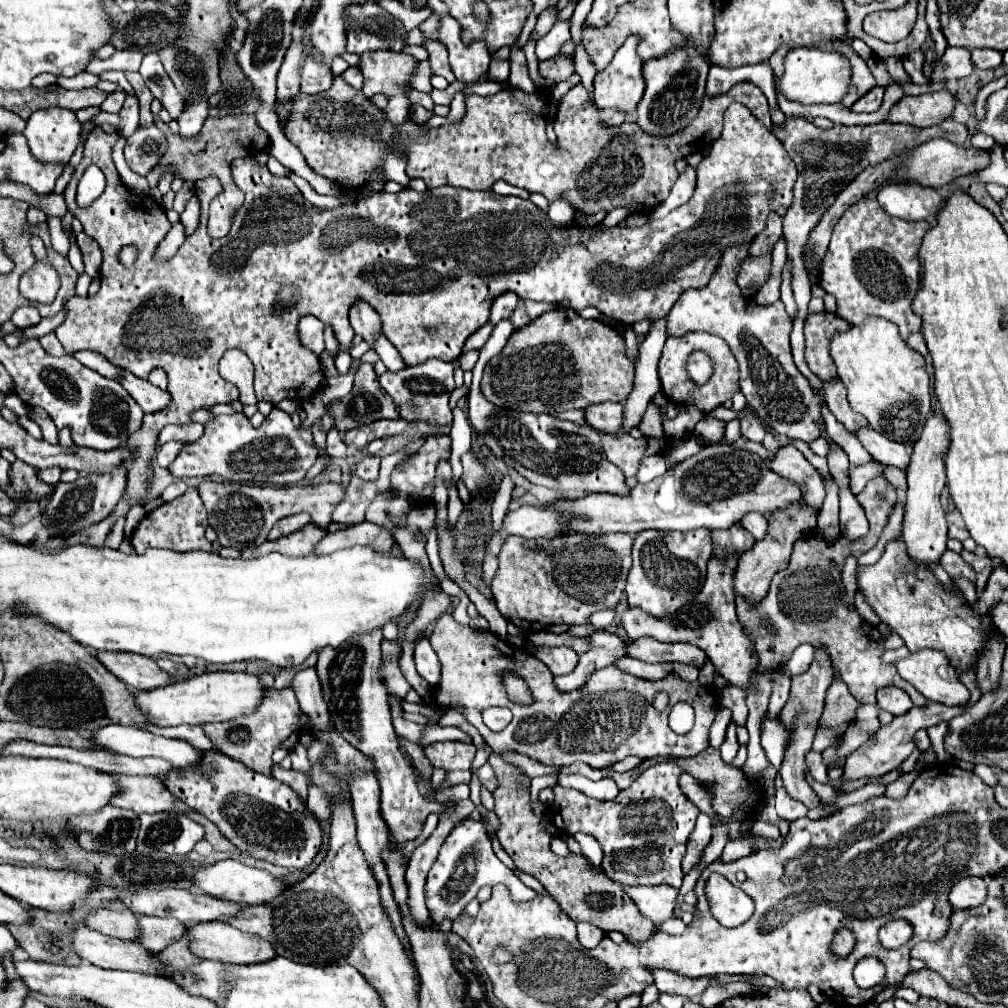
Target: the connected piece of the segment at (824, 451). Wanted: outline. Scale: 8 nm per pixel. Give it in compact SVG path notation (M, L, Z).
M819 437L819 439L815 439L813 443L809 443L809 447L811 447L817 455L821 455L821 457L827 457L833 445L837 445L837 443L835 443L835 441L831 441L831 439L825 439L825 437L823 437L823 439Z

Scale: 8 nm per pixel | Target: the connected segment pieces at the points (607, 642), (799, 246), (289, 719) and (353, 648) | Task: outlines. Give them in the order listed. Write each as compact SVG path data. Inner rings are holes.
M597 631L597 633L587 635L587 639L589 639L591 649L585 651L583 655L579 655L579 663L577 663L575 671L569 673L569 675L555 677L555 685L561 691L579 689L595 669L607 667L607 665L617 663L619 659L627 657L625 649L629 649L629 645L627 645L627 641L623 641L615 633Z
M947 117L935 127L927 129L917 129L911 125L891 125L887 121L877 123L877 125L865 125L865 127L845 127L845 125L835 125L831 129L819 129L813 123L805 119L787 119L785 127L773 127L773 133L777 139L785 145L785 151L789 157L795 161L799 177L793 187L793 203L785 213L783 219L783 235L787 237L787 255L793 259L793 293L795 293L795 303L797 303L797 315L793 321L793 331L791 331L791 349L793 349L793 361L801 373L809 371L809 365L805 361L805 335L803 335L803 323L807 317L807 305L811 299L811 285L809 277L805 275L803 269L803 245L807 241L809 231L817 225L821 215L827 211L827 207L835 201L835 197L849 185L863 169L879 165L887 159L899 157L903 149L909 149L913 145L925 143L933 137L943 137L949 139L955 145L963 145L969 137L969 129L963 123L957 123L953 117Z
M271 689L269 697L265 697L265 701L261 701L261 705L257 707L257 713L251 713L249 717L237 717L237 721L223 721L201 727L221 753L245 763L257 773L271 775L273 751L281 747L291 733L299 733L299 707L293 689Z
M373 629L373 633L351 637L349 641L345 641L345 645L339 645L337 649L321 649L317 673L337 731L343 735L345 741L371 757L375 763L377 779L381 783L381 817L389 825L393 841L401 843L419 835L427 815L436 813L441 816L454 809L454 806L425 801L417 787L413 769L399 753L397 735L391 725L387 689L385 681L381 681L381 641L381 629Z

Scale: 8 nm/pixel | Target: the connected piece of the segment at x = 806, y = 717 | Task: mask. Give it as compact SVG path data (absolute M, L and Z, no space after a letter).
M815 647L815 657L813 657L813 663L809 665L809 669L797 677L793 677L793 683L791 683L791 697L789 701L785 703L785 707L781 709L781 715L779 716L779 722L783 724L783 727L789 731L791 739L785 747L785 757L783 757L783 763L781 763L781 777L783 777L783 785L787 789L787 793L805 803L806 807L815 807L819 805L819 797L815 795L815 791L807 785L807 781L803 779L803 769L805 769L805 755L807 751L811 749L811 735L815 735L815 725L817 725L817 717L821 717L821 711L823 711L823 701L825 701L825 693L829 689L833 681L833 667L831 667L831 661L829 661L829 653L825 653L825 649L817 649Z

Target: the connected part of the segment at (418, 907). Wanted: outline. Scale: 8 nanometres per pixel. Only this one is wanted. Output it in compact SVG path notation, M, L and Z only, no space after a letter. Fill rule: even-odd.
M465 799L465 801L457 803L457 809L453 813L443 815L439 819L437 829L431 833L431 837L413 851L405 877L409 877L409 909L413 909L413 917L417 917L417 921L421 921L421 925L429 925L429 919L431 919L429 911L425 907L425 891L423 891L427 871L431 869L433 861L437 859L439 847L443 845L443 841L447 839L451 829L457 823L461 823L473 809L478 809L481 818L498 830L500 821L494 811L488 811L482 804L477 806L471 799Z

